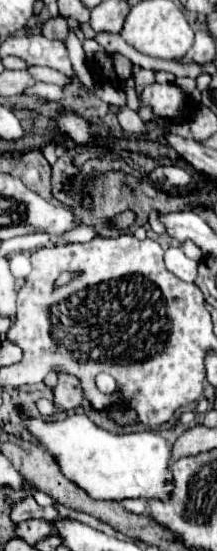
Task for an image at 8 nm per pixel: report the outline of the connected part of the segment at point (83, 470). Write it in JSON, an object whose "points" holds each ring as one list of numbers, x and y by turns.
{"points":[[71,414,59,422,23,418,29,432,55,456,63,474,97,500,145,498,167,502,175,490,171,472,173,446,157,432,111,434,97,428,85,414]]}

